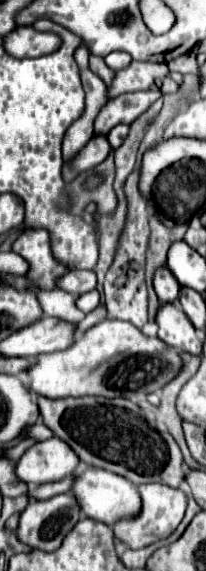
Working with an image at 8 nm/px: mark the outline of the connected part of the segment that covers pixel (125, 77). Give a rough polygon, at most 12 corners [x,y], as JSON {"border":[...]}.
{"border":[[132,62],[116,72],[108,98],[148,90],[166,64]]}

